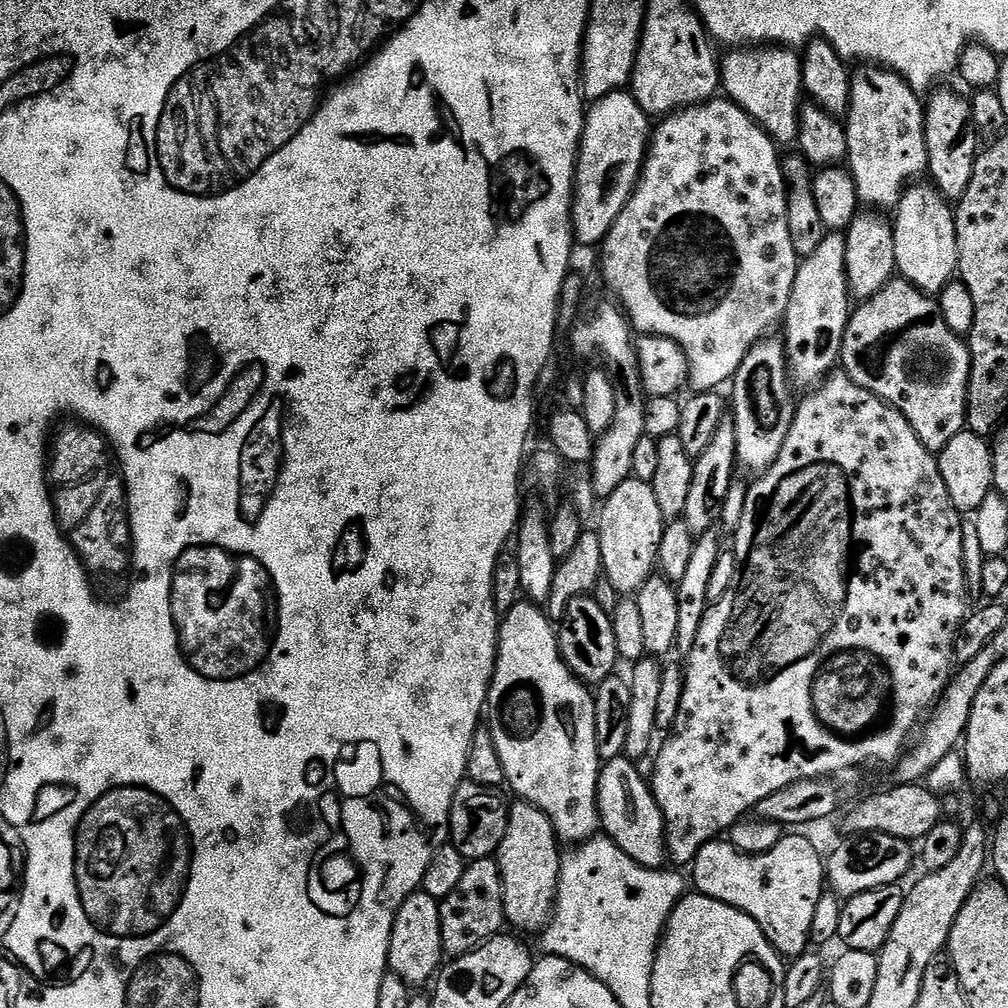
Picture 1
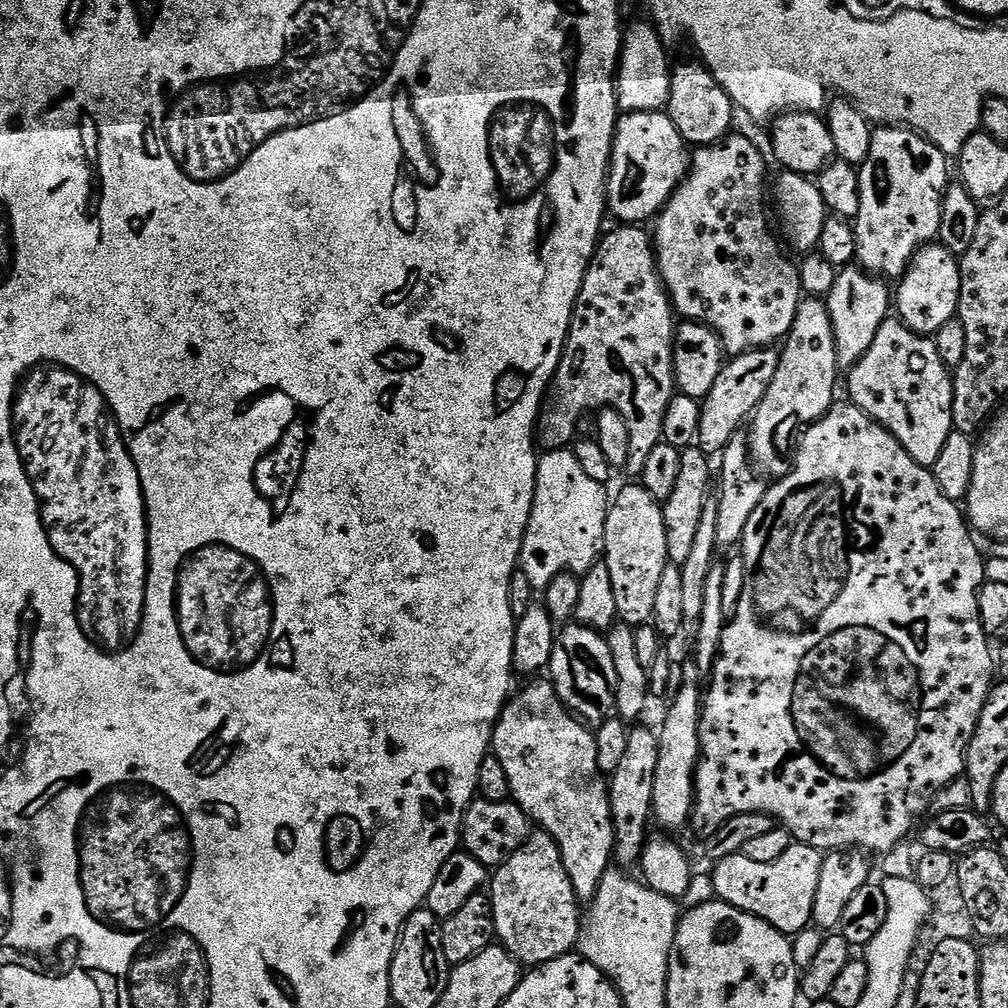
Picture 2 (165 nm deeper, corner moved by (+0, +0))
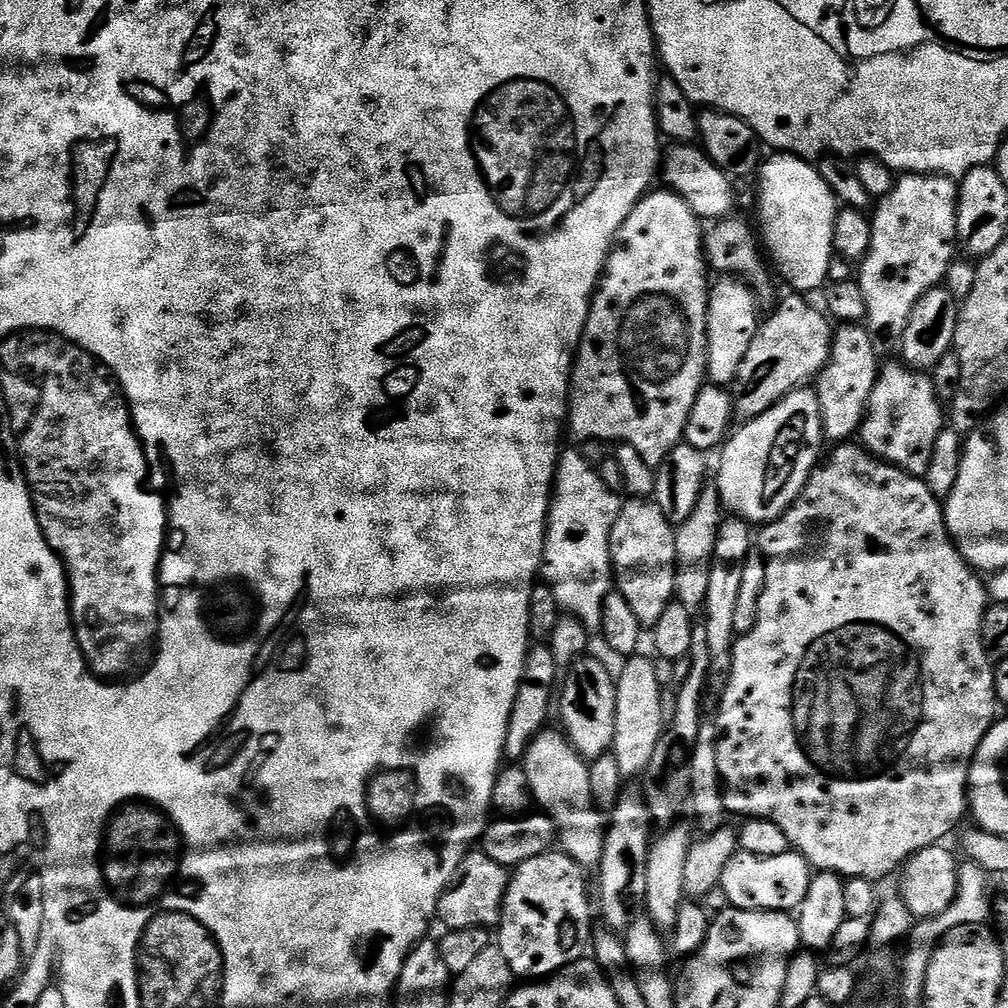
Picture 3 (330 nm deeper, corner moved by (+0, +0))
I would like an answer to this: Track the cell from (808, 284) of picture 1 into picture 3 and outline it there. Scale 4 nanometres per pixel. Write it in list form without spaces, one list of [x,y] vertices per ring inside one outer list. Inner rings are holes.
[[[808,386],[798,388],[789,396],[783,396],[775,406],[766,410],[766,414],[741,423],[739,427],[722,445],[719,453],[720,473],[714,477],[714,483],[725,509],[733,517],[746,520],[752,526],[763,526],[771,520],[777,520],[800,497],[812,472],[821,463],[820,447],[826,444],[826,437],[816,393]]]

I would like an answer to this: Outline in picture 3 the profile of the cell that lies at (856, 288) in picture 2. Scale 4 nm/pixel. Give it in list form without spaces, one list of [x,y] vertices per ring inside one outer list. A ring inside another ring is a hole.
[[[863,323],[840,324],[832,334],[832,353],[814,381],[814,391],[818,398],[820,417],[825,437],[832,442],[848,442],[859,433],[860,423],[864,421],[864,411],[870,398],[870,390],[874,390],[874,382],[880,375],[882,364],[876,355],[870,334]]]

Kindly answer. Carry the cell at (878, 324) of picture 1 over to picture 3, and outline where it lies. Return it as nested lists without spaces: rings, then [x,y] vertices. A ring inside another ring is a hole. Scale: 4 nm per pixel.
[[[900,362],[885,363],[874,382],[874,390],[870,390],[858,440],[878,459],[911,476],[924,478],[928,475],[930,454],[934,454],[934,442],[945,426],[946,408],[936,395],[931,375]]]

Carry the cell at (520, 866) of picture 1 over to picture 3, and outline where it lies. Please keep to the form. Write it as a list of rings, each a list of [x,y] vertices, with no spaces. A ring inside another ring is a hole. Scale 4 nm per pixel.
[[[562,850],[538,854],[538,858],[522,862],[511,873],[498,925],[498,946],[510,966],[513,977],[547,978],[563,970],[567,964],[585,959],[592,943],[594,908],[593,905],[592,908],[588,905],[588,888],[584,885],[584,876],[585,869]]]

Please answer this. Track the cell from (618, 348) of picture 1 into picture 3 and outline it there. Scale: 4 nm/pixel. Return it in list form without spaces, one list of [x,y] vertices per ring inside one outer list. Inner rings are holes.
[[[657,190],[649,191],[643,196],[638,203],[634,206],[634,210],[630,210],[630,214],[626,218],[626,222],[622,222],[622,226],[618,230],[616,239],[612,241],[612,251],[608,254],[608,260],[604,263],[604,275],[600,277],[599,285],[596,293],[592,296],[592,308],[588,312],[588,321],[584,327],[584,336],[580,340],[578,355],[572,365],[572,382],[570,391],[568,393],[568,419],[566,421],[566,434],[575,441],[573,443],[581,444],[586,441],[594,440],[597,442],[608,442],[604,440],[612,440],[611,442],[619,442],[622,444],[629,444],[634,446],[634,450],[638,450],[638,454],[642,454],[642,458],[646,462],[646,466],[650,466],[653,470],[659,468],[660,463],[666,458],[666,454],[670,454],[670,450],[676,447],[684,439],[684,431],[686,430],[686,418],[690,418],[690,410],[694,406],[694,398],[700,392],[701,388],[706,383],[708,374],[708,339],[706,338],[706,318],[708,317],[708,290],[710,287],[710,269],[706,259],[704,250],[704,238],[706,235],[705,229],[700,229],[702,225],[701,217],[694,214],[694,210],[690,210],[690,206],[680,197],[677,192],[671,190],[663,190],[664,192],[656,192]]]

